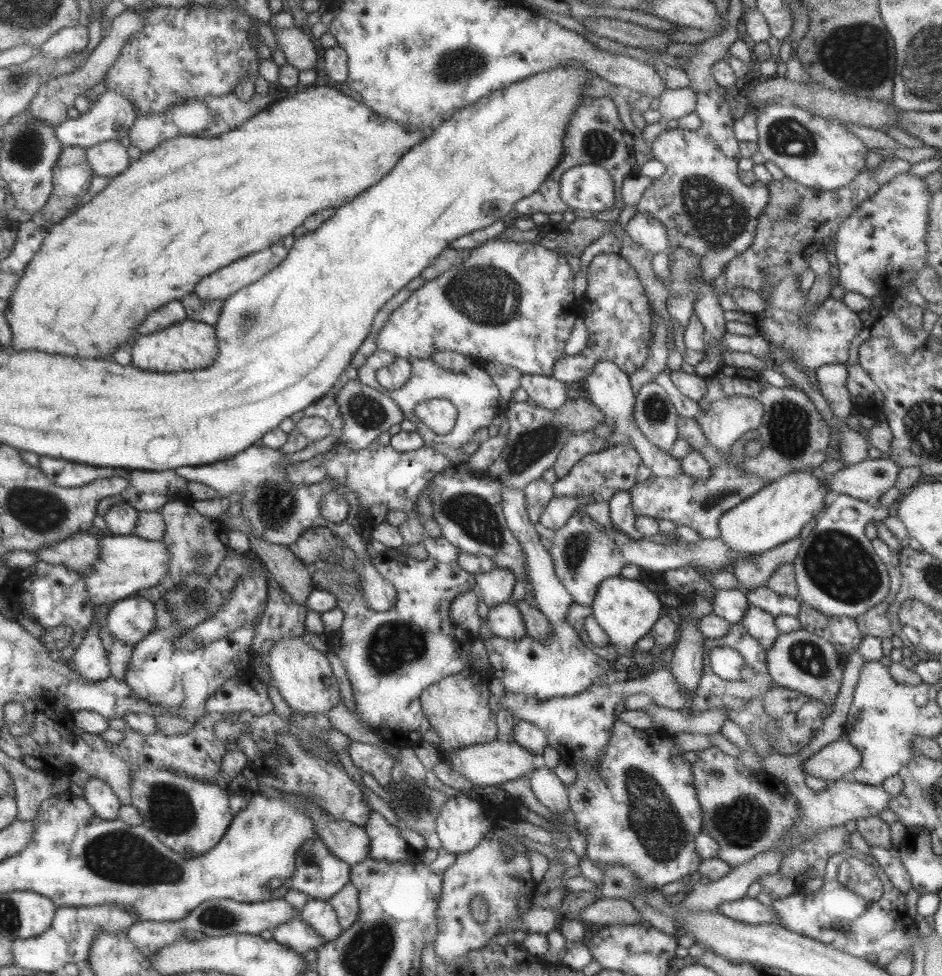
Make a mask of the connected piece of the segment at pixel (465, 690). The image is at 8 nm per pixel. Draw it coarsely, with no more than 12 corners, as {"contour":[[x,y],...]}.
{"contour":[[448,675],[419,699],[436,747],[499,738],[488,684]]}

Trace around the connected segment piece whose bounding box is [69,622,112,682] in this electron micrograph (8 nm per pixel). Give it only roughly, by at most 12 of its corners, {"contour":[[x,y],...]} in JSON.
{"contour":[[94,622],[69,663],[82,678],[103,681],[112,672]]}

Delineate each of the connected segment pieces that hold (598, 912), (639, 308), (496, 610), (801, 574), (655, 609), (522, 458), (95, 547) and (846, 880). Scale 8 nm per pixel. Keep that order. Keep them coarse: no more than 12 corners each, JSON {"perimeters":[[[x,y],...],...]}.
{"perimeters":[[[596,898],[579,916],[593,927],[643,921],[626,899]],[[620,253],[594,257],[584,312],[593,344],[553,378],[585,380],[608,360],[645,366],[651,303]],[[498,603],[486,617],[496,636],[520,640],[527,636],[518,607]],[[834,495],[794,558],[799,600],[856,618],[891,588],[866,526],[889,516]],[[606,578],[594,618],[620,655],[663,614],[657,593],[638,579]],[[511,401],[505,448],[486,473],[522,491],[570,436],[606,419],[594,402],[554,411]],[[76,533],[33,553],[81,575],[98,561],[100,539]],[[846,857],[837,879],[876,902],[883,893],[876,868],[861,857]]]}

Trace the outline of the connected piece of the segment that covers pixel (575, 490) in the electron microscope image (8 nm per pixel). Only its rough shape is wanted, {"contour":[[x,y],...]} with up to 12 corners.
{"contour":[[631,443],[587,454],[553,484],[554,496],[609,501],[636,484]]}

